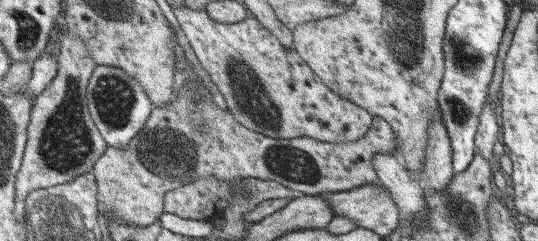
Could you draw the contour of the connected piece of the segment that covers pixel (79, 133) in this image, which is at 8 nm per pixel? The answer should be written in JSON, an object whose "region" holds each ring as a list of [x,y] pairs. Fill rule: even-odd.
{"region":[[[63,31],[60,43],[61,51],[56,58],[59,71],[31,112],[26,158],[23,158],[17,182],[20,212],[27,211],[26,200],[32,191],[66,184],[74,177],[90,172],[94,161],[108,148],[87,109],[87,84],[96,67],[92,54],[80,37],[68,32]]]}

